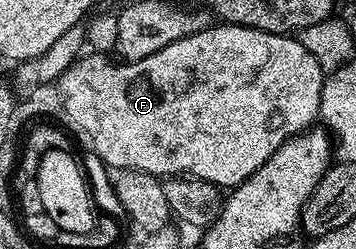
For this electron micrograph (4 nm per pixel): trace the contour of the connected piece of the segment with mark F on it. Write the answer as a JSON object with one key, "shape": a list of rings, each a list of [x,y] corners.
{"shape":[[[220,22],[219,27],[209,25],[204,31],[193,33],[189,37],[181,37],[181,41],[173,41],[165,45],[157,53],[149,53],[149,57],[134,61],[118,61],[111,64],[106,54],[87,53],[76,59],[71,67],[65,69],[57,80],[60,93],[62,118],[71,122],[80,131],[79,139],[100,159],[108,163],[111,169],[134,169],[144,171],[156,177],[190,177],[193,180],[204,179],[216,183],[221,189],[230,189],[241,185],[250,175],[257,173],[269,157],[286,139],[292,139],[301,131],[306,131],[320,118],[322,85],[325,78],[323,66],[313,53],[298,38],[275,29],[264,29],[259,25]]]}

